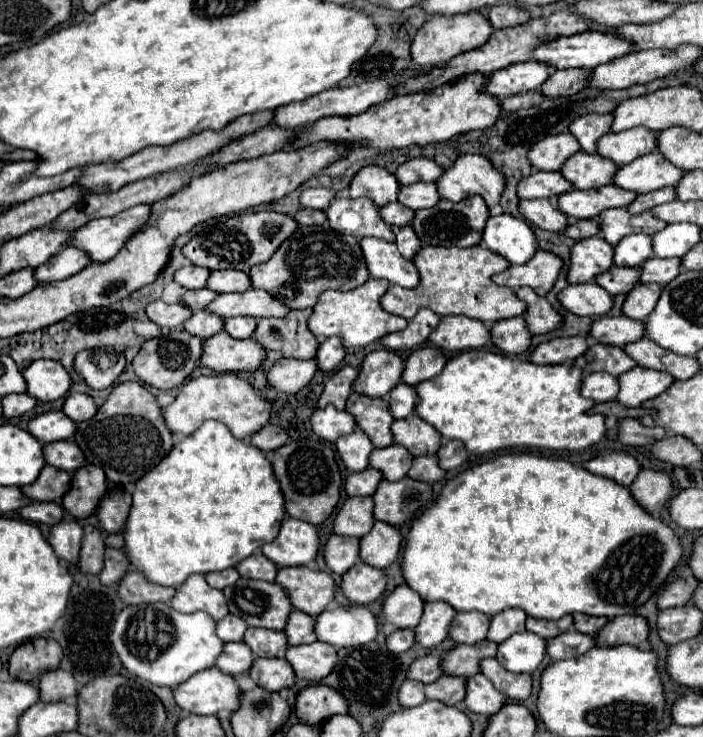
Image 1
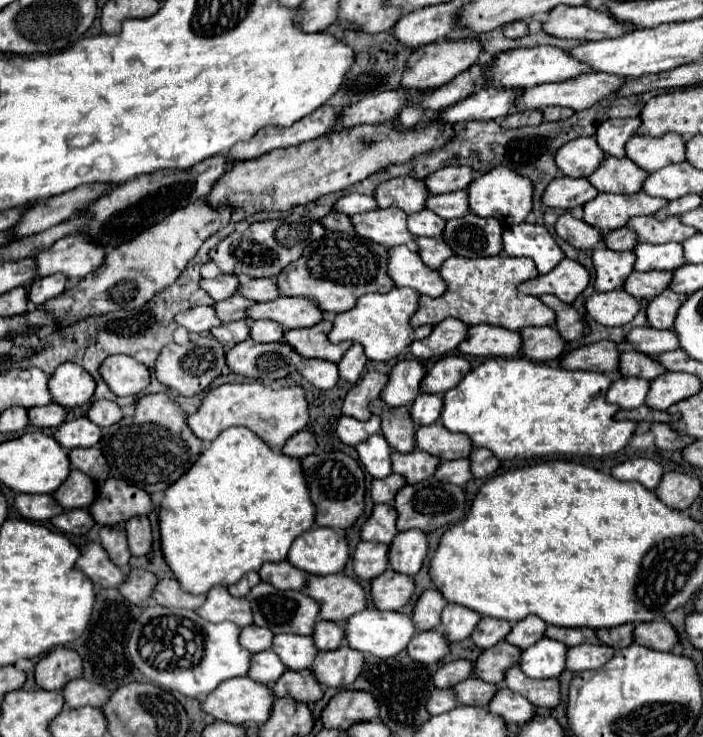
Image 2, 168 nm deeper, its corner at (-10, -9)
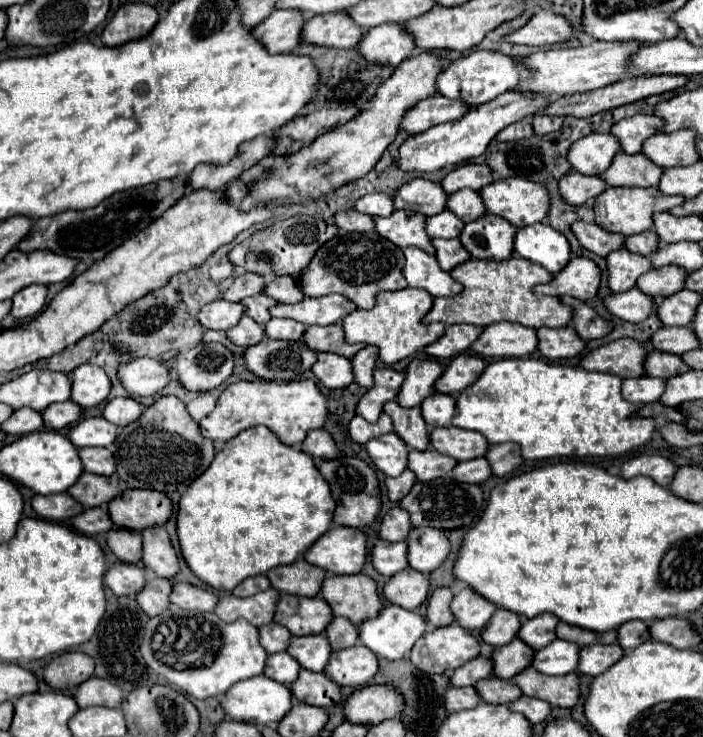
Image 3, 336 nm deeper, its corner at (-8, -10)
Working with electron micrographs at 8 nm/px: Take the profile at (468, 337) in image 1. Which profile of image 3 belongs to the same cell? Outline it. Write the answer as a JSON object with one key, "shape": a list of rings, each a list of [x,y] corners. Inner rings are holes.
{"shape":[[[497,322],[483,330],[473,342],[473,352],[485,358],[519,358],[537,350],[535,328],[527,328],[515,322]]]}

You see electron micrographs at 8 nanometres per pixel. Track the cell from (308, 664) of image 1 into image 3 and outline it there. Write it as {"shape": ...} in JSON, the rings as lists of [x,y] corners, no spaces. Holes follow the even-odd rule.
{"shape":[[[359,644],[359,646],[353,646],[353,648],[335,650],[329,658],[325,672],[339,686],[359,688],[375,676],[377,668],[379,668],[377,656],[371,650],[365,650],[365,646]]]}

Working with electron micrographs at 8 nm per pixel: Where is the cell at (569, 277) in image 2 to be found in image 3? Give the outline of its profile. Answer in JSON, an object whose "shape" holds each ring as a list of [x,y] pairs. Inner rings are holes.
{"shape":[[[575,256],[549,284],[539,284],[535,286],[535,290],[537,294],[549,294],[549,296],[569,294],[587,302],[597,296],[599,284],[601,284],[599,266],[589,258]]]}

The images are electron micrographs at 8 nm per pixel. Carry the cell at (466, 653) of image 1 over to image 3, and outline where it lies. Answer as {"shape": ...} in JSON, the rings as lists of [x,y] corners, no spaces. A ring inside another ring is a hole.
{"shape":[[[519,638],[497,648],[493,654],[495,676],[513,680],[521,670],[525,670],[533,664],[533,654],[535,654],[535,650],[531,646],[527,646],[525,642],[521,642]]]}

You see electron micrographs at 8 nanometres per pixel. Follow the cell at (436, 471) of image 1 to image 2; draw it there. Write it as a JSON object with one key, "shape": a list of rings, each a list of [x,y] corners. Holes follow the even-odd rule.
{"shape":[[[457,459],[457,461],[441,461],[439,469],[433,475],[437,481],[447,481],[453,485],[465,485],[471,479],[469,471],[469,459]]]}

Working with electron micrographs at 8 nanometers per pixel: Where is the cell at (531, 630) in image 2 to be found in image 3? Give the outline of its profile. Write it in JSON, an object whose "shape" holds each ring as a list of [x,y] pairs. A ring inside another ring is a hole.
{"shape":[[[541,614],[537,618],[525,620],[521,630],[519,630],[519,638],[529,644],[533,650],[545,648],[549,642],[553,642],[555,636],[555,626],[557,626],[559,618],[553,618],[553,614]]]}

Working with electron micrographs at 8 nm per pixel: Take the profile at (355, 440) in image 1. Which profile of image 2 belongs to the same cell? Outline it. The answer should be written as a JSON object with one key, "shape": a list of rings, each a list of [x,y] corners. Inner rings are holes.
{"shape":[[[371,435],[367,441],[355,447],[363,469],[373,479],[383,479],[391,475],[391,459],[389,459],[389,445],[383,435]]]}

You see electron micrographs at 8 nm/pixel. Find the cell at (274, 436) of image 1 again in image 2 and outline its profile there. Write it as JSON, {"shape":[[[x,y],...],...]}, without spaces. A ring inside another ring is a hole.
{"shape":[[[299,431],[299,433],[295,433],[285,445],[283,445],[283,453],[285,455],[289,455],[289,457],[295,457],[295,459],[299,459],[299,457],[305,457],[305,455],[309,455],[309,453],[313,453],[313,449],[317,447],[317,441],[315,441],[315,437],[309,433],[309,431]]]}

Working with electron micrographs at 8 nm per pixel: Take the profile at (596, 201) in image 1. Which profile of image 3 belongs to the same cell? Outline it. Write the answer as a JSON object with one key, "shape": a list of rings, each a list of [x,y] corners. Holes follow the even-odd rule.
{"shape":[[[629,186],[607,188],[595,200],[595,222],[609,232],[633,236],[633,234],[641,234],[653,226],[655,212],[667,212],[667,210],[679,206],[681,202],[685,202],[683,196],[667,196],[667,194],[661,194],[659,188],[629,188]]]}

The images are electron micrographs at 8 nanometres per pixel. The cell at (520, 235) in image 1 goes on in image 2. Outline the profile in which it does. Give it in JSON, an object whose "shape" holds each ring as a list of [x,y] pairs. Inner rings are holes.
{"shape":[[[519,223],[519,225],[507,227],[503,231],[503,253],[509,255],[509,257],[529,257],[529,259],[533,259],[539,273],[549,273],[563,259],[563,251],[557,247],[557,243],[549,235],[549,231],[543,225],[533,225],[533,223]]]}

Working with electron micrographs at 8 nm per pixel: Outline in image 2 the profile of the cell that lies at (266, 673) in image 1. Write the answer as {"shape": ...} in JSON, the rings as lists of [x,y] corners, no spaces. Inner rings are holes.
{"shape":[[[305,669],[305,671],[285,671],[279,681],[273,683],[273,693],[275,697],[293,697],[295,701],[301,703],[315,703],[323,697],[321,685],[315,681],[315,677]]]}

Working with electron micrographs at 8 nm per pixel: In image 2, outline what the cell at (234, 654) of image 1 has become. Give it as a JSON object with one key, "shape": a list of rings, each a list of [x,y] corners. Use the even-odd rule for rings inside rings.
{"shape":[[[261,651],[251,655],[251,673],[247,677],[259,683],[275,683],[283,671],[285,667],[273,651]]]}

